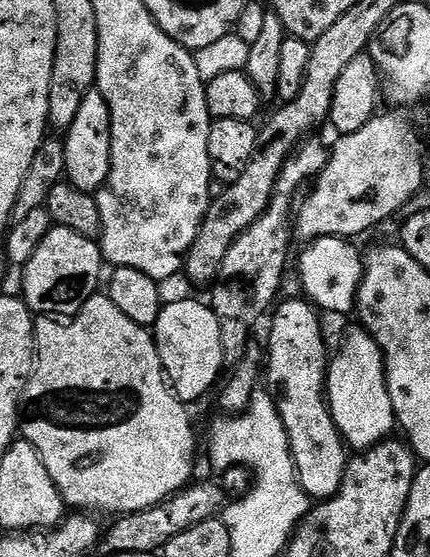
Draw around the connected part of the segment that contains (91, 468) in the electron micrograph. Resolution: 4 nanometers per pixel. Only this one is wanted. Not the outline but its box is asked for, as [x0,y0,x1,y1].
[19,292,197,516]

